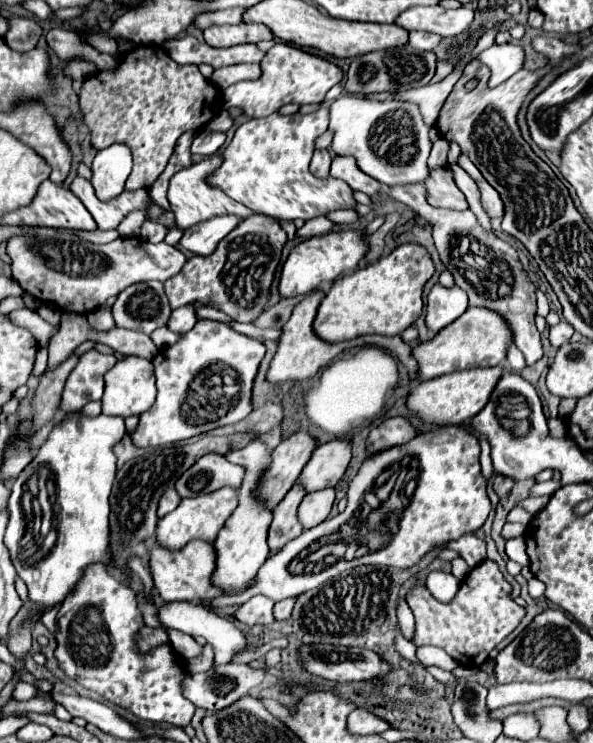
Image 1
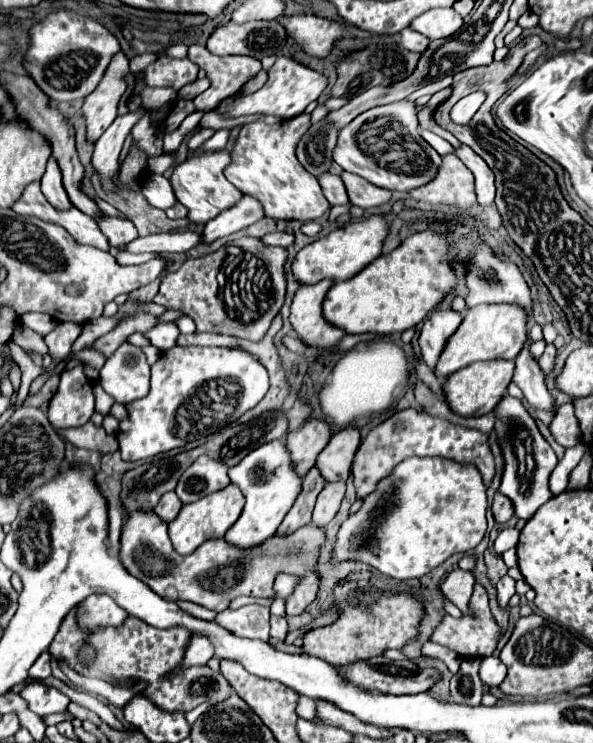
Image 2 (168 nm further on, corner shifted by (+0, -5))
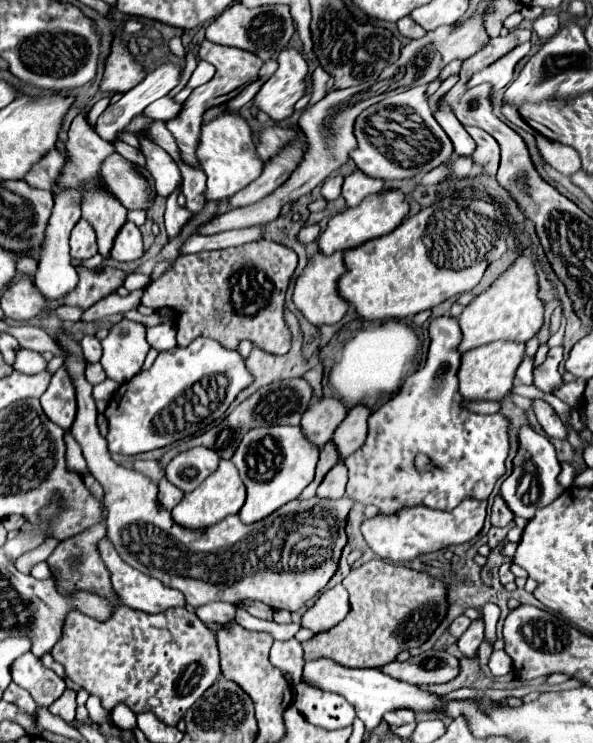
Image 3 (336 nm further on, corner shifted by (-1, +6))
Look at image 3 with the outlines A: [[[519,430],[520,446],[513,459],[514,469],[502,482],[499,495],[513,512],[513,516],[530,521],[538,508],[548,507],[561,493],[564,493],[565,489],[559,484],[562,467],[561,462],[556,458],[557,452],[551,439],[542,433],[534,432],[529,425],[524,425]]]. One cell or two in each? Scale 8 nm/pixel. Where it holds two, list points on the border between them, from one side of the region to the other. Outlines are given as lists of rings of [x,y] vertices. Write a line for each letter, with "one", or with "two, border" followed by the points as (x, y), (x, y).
A: one

